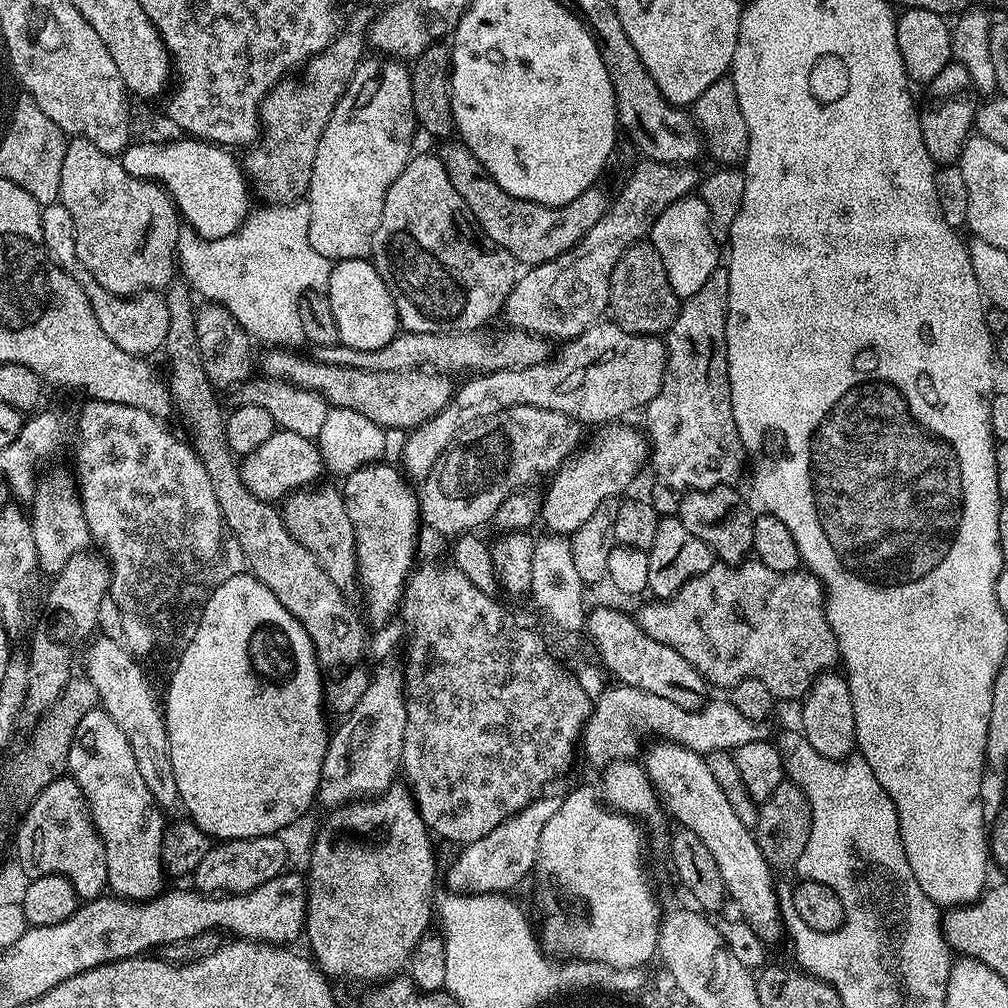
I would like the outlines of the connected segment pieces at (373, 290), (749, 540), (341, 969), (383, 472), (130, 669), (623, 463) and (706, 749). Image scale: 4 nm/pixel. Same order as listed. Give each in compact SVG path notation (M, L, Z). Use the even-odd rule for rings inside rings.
M371 259L338 260L332 264L332 273L326 285L326 295L330 302L330 310L334 314L334 322L338 326L339 343L358 350L378 350L378 346L386 346L401 331L400 319L394 306L393 289L377 270Z
M732 486L709 488L706 492L689 490L679 497L678 509L682 526L686 526L686 530L690 530L694 538L702 538L702 542L710 545L717 561L733 566L749 559L754 542L754 512L744 505L743 498L735 492L736 490Z
M396 782L393 783L391 787L385 789L384 792L381 792L380 795L377 795L375 798L364 798L359 802L349 802L340 805L335 810L329 811L327 814L328 821L325 822L324 825L320 828L320 833L316 836L316 841L312 844L312 857L308 860L308 872L307 875L310 877L312 875L312 880L317 884L318 887L321 888L324 892L315 892L313 891L311 895L308 897L308 915L306 917L306 940L308 936L308 944L312 947L312 952L310 951L311 959L314 961L317 968L320 969L321 972L324 973L325 976L329 978L335 978L337 976L338 979L344 980L372 980L371 982L383 982L385 980L392 979L393 976L403 973L405 971L406 965L409 960L412 959L412 952L416 948L416 943L424 937L424 935L429 931L428 923L431 920L434 920L434 900L432 904L432 891L436 888L436 852L432 849L432 840L433 837L430 835L428 827L424 825L424 819L420 816L420 812L416 809L416 800L412 797L411 791L403 783Z
M388 463L362 466L347 473L342 483L346 514L350 514L356 535L356 571L359 587L364 587L364 608L368 611L369 625L384 624L395 612L397 615L401 611L404 587L414 569L416 535L422 529L420 500L412 493L413 485L397 465L396 469Z
M103 634L97 635L88 646L86 680L96 691L99 707L103 708L106 714L110 714L110 718L118 722L118 730L126 734L126 742L130 742L130 750L134 750L134 762L138 762L138 771L157 804L164 810L177 807L176 783L170 766L168 735L164 729L162 708L157 697L156 700L152 697L148 680L140 669L141 661L129 652L120 640L111 640Z
M612 422L607 426L601 427L600 432L592 440L592 445L581 447L565 464L560 467L550 480L552 485L545 491L542 496L542 524L548 527L547 531L552 534L571 534L577 532L582 526L582 522L586 522L586 518L590 518L590 514L594 514L594 510L598 510L598 506L607 500L617 499L632 484L632 479L640 472L640 467L645 467L646 461L650 456L650 445L646 439L645 433L640 432L630 425L624 424L628 422Z
M615 687L595 697L590 718L584 724L582 756L592 764L607 766L616 760L631 757L636 748L636 732L653 732L656 735L653 737L671 740L701 754L735 750L746 746L746 742L768 740L770 736L767 723L746 718L746 714L734 710L727 699L717 704L709 702L696 712L691 712L641 688Z

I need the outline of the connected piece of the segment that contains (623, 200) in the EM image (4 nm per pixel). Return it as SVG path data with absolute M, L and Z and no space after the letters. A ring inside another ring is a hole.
M647 158L641 159L641 164L637 166L632 172L632 177L624 184L624 189L621 190L617 196L614 196L615 203L609 207L607 214L598 221L598 223L593 226L590 231L584 235L584 239L576 245L573 251L565 253L560 257L559 260L548 260L545 264L538 264L527 269L528 272L517 279L516 285L510 290L510 294L506 298L504 307L502 309L502 320L505 320L507 327L512 330L519 330L521 332L531 332L533 336L542 336L547 338L549 341L555 342L555 340L560 340L559 342L567 342L569 340L576 339L587 330L590 326L601 323L602 317L600 316L609 311L610 305L608 299L610 298L610 278L612 277L612 271L614 266L618 266L618 258L622 258L622 254L626 250L630 250L630 246L641 243L651 233L654 222L658 218L658 214L662 214L662 210L666 210L666 206L670 206L670 202L678 202L678 198L689 195L697 187L698 175L696 176L695 167L692 166L681 166L678 164L663 164L657 160L649 160Z

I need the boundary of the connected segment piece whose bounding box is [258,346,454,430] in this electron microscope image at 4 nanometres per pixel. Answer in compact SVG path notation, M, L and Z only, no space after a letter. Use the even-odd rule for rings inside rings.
M268 346L258 356L258 368L265 377L285 380L295 387L318 392L332 408L349 408L362 418L370 418L380 428L404 428L411 430L434 418L452 401L454 384L445 373L423 368L411 368L405 372L371 372L354 370L346 366L334 366L321 360L298 356L282 346Z

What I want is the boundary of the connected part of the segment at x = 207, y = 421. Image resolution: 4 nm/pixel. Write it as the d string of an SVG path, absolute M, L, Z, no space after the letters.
M183 279L173 280L167 289L169 329L166 333L163 351L168 352L169 356L168 372L166 371L168 391L172 394L178 412L188 419L188 432L192 435L190 437L192 449L196 451L196 457L205 467L206 474L210 476L210 486L214 486L214 498L218 498L218 506L224 515L224 523L231 539L232 536L236 539L236 544L240 547L245 562L248 563L247 571L264 583L272 591L274 598L278 598L278 602L282 602L282 606L286 606L286 610L290 610L290 614L294 614L297 622L304 627L306 634L312 639L316 660L320 663L327 707L331 711L333 708L336 712L347 714L358 706L359 699L362 698L362 694L366 693L369 683L369 673L367 671L364 673L362 669L356 668L363 662L364 655L368 652L368 636L364 633L365 621L361 617L361 621L356 617L355 610L344 601L345 593L338 586L334 586L334 582L330 582L326 570L322 570L322 566L316 561L314 554L310 554L310 550L306 550L306 546L302 546L302 542L298 542L290 534L290 530L286 530L283 515L277 509L275 512L272 509L275 507L269 501L260 500L254 494L250 494L250 490L246 490L246 486L240 478L237 457L226 442L226 430L224 429L226 416L223 411L220 413L220 404L216 401L217 389L213 388L212 383L208 380L204 363L200 357L200 347L196 344L196 308L194 303L192 304L192 299L194 299L193 293Z

